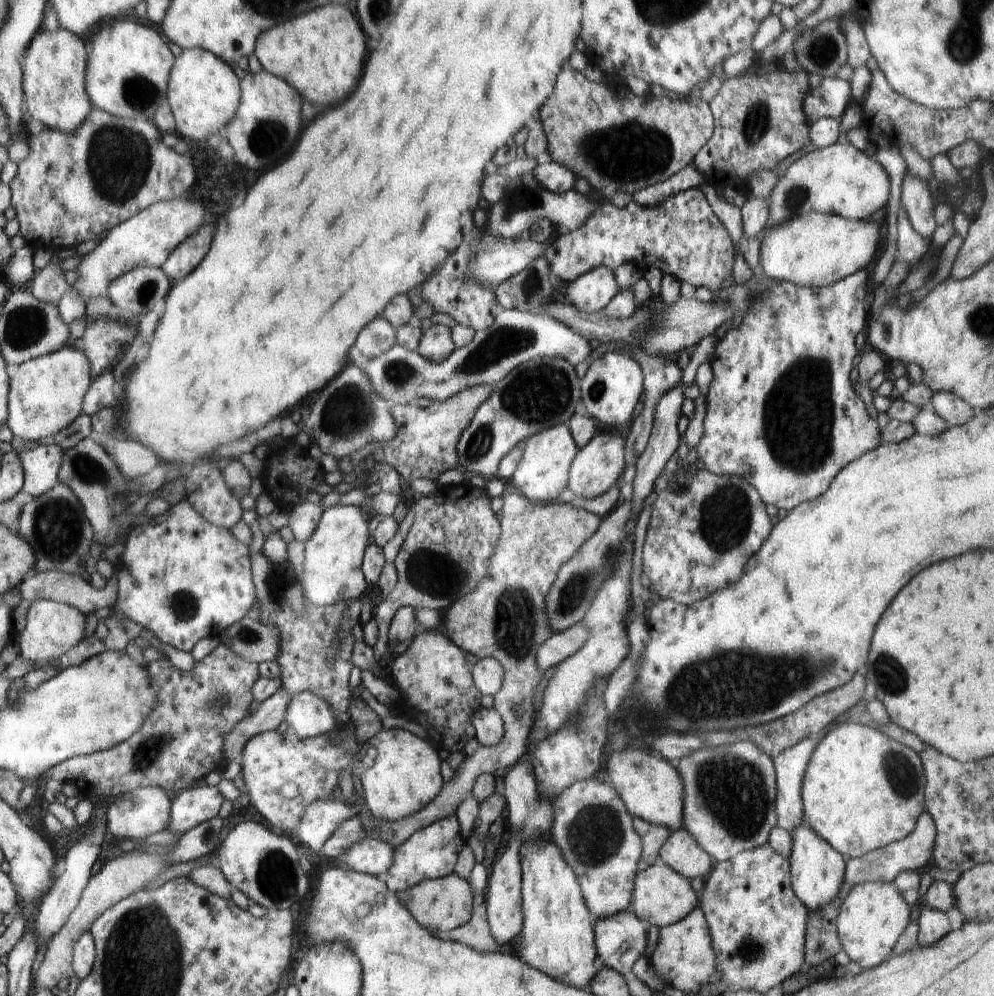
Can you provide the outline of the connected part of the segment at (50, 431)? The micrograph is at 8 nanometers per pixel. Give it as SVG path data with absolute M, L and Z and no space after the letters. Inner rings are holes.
M72 345L20 364L11 369L7 424L13 436L22 440L42 440L70 426L82 413L82 400L92 382L91 361Z

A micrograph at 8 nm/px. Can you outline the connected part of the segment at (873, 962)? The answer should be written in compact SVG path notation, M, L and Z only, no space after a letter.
M893 883L856 884L844 898L837 916L837 933L841 949L863 969L876 968L888 959L892 948L910 922L910 906Z

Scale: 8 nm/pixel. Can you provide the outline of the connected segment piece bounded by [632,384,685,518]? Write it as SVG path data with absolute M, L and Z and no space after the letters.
M678 384L674 388L670 388L668 392L664 392L664 396L660 396L658 404L656 404L656 410L654 410L654 420L652 427L652 434L648 439L648 446L646 450L642 452L642 456L636 460L636 476L634 476L633 488L632 488L632 518L638 516L642 503L646 500L646 497L653 492L654 482L656 482L658 476L664 470L666 462L672 458L676 453L680 444L681 434L678 433L678 420L683 415L682 404L684 402L684 386Z

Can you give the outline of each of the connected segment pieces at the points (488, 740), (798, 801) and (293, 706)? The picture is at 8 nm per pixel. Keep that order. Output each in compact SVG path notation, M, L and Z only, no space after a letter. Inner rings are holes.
M480 706L472 714L471 721L475 730L475 738L480 745L485 747L496 746L502 740L505 732L503 718L494 707L484 708Z
M824 728L820 733L805 738L798 742L798 744L783 750L779 755L772 757L777 780L777 799L775 802L777 826L783 828L791 835L792 832L802 824L804 816L804 808L802 806L802 780L804 780L804 772L806 772L806 768L808 768L808 762L810 762L810 756L812 756L814 748L820 744L820 740L822 740L828 732L830 732L830 730Z
M308 691L293 695L286 708L285 721L289 732L293 731L302 739L328 735L338 727L328 702Z

